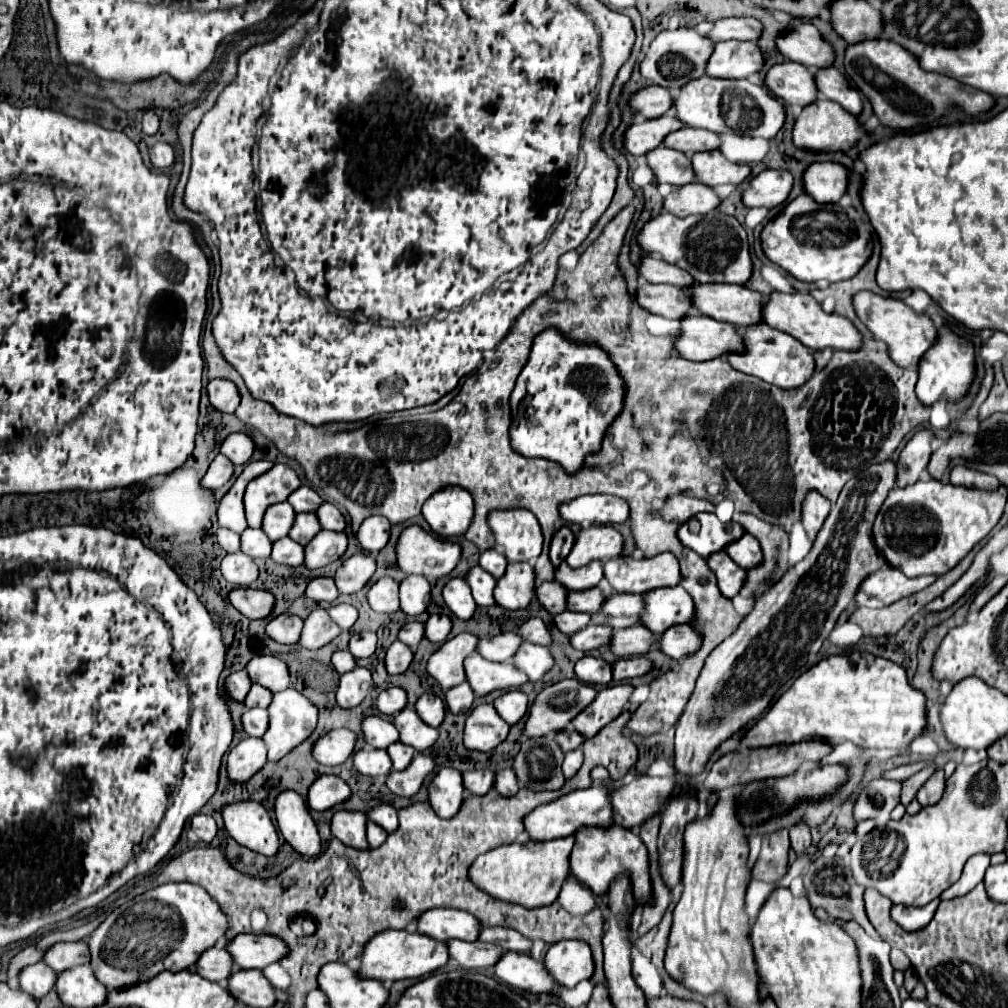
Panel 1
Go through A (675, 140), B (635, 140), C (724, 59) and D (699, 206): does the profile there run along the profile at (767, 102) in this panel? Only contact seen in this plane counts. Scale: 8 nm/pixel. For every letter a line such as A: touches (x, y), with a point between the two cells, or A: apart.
A: touches (704, 129)
B: touches (679, 117)
C: touches (726, 78)
D: apart

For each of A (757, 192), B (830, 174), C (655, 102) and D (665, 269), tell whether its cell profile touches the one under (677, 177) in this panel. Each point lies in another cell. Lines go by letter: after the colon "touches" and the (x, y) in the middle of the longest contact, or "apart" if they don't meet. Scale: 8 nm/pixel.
A: apart
B: apart
C: apart
D: apart

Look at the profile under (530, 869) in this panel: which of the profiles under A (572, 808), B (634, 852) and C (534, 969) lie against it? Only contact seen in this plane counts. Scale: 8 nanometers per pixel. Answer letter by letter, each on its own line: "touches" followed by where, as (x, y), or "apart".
A: touches (552, 839)
B: touches (570, 854)
C: apart

